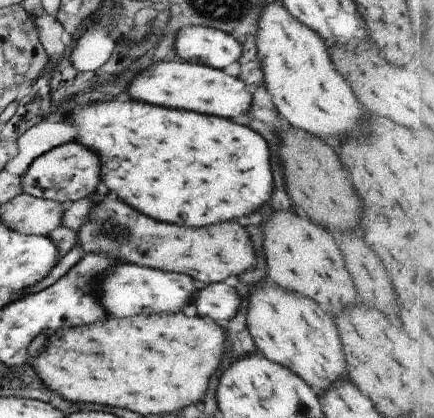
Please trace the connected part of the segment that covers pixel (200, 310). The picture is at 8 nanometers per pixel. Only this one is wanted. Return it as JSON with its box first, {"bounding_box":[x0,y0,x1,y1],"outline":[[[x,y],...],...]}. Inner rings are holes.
{"bounding_box":[193,281,241,321],"outline":[[[233,281],[199,285],[201,291],[193,301],[195,313],[199,317],[211,317],[213,321],[231,321],[237,315],[241,299],[229,283]]]}

